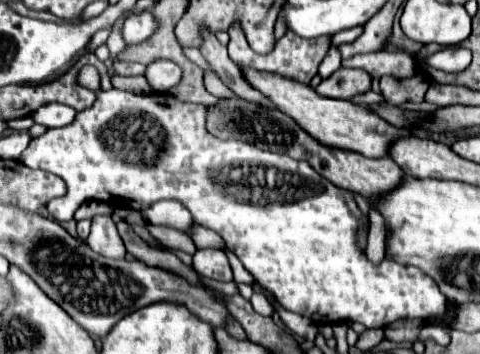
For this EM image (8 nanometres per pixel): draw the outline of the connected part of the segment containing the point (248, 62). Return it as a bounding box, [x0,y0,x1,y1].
[227,24,329,84]

